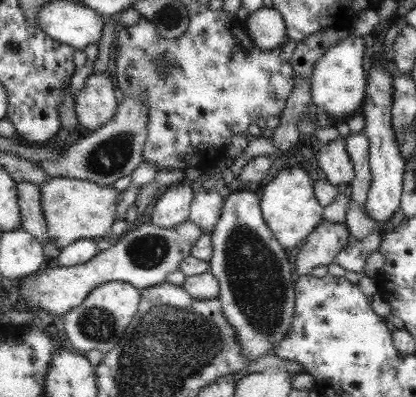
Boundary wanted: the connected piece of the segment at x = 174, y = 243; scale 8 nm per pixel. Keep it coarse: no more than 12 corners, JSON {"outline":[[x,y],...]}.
{"outline":[[129,229],[77,266],[20,280],[29,307],[69,314],[106,283],[167,283],[205,232]]}

